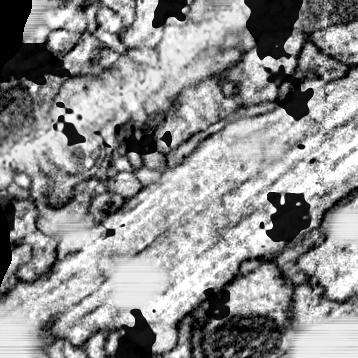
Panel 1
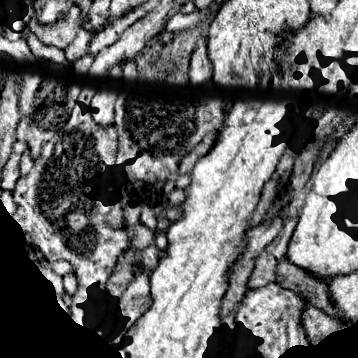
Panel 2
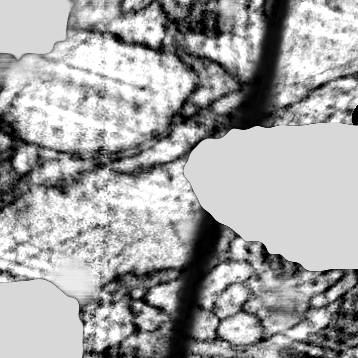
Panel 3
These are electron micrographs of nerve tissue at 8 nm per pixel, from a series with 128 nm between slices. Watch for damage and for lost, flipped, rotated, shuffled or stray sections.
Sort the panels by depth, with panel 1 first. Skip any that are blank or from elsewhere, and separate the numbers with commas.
1, 3, 2

